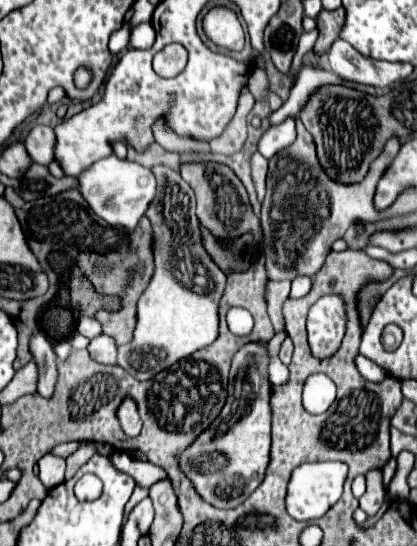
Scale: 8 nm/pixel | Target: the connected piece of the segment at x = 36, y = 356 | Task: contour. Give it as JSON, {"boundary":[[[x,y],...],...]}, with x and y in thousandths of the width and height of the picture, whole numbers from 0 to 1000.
{"boundary":[[[84,604],[74,615],[74,626],[70,626],[70,641],[74,641],[79,663],[89,667],[89,678],[94,678],[89,718],[98,725],[118,729],[122,718],[132,714],[132,689],[137,689],[127,634],[118,630],[118,623],[94,604]]]}

